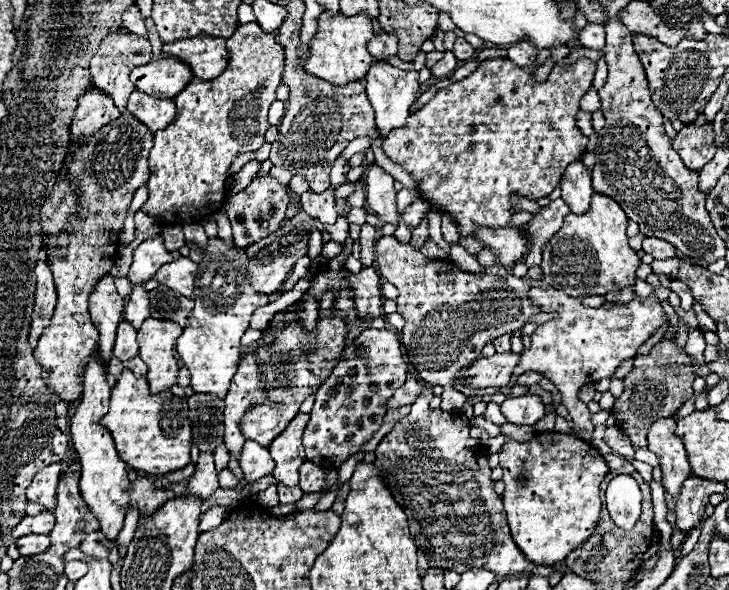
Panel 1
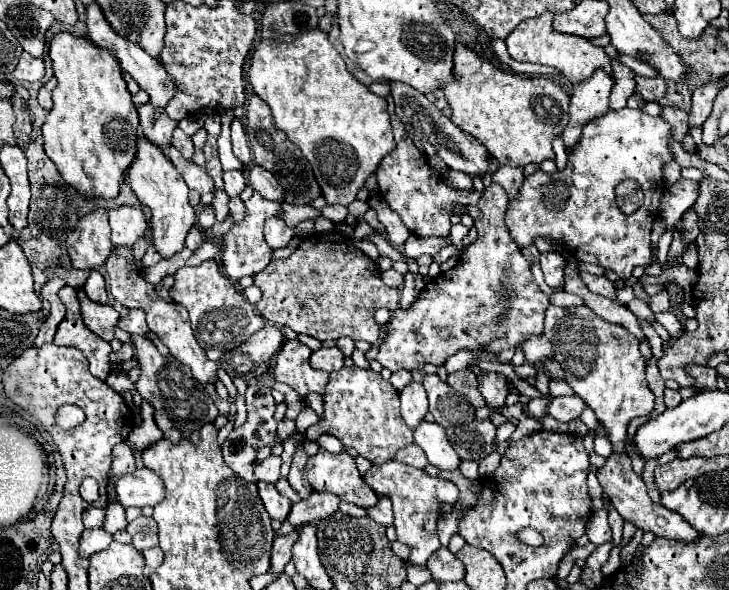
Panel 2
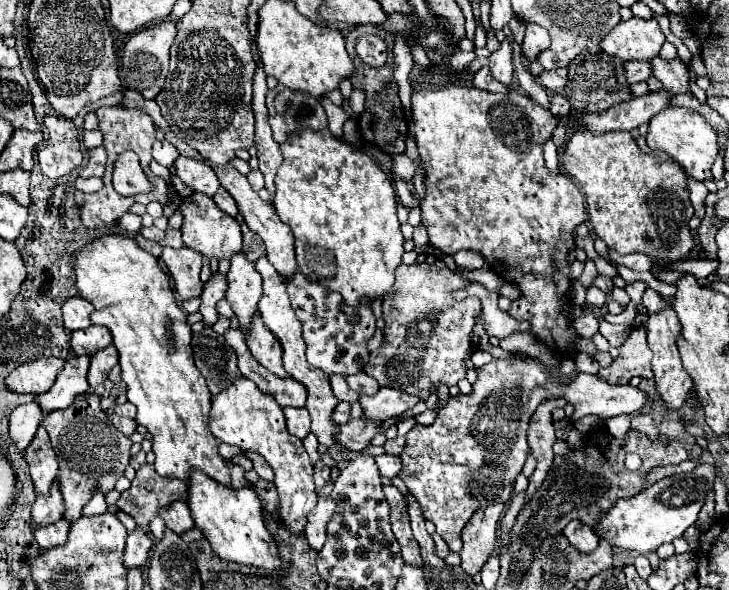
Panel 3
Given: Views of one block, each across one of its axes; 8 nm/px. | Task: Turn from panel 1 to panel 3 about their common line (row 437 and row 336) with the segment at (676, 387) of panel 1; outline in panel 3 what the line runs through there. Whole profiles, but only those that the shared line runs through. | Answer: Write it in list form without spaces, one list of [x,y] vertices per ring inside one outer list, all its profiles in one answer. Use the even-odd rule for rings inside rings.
[[[632,326],[628,338],[618,348],[618,358],[610,364],[610,368],[600,370],[598,376],[608,384],[628,384],[632,376],[652,378],[650,364],[646,364],[646,356],[652,356],[646,344],[646,332],[646,326]]]

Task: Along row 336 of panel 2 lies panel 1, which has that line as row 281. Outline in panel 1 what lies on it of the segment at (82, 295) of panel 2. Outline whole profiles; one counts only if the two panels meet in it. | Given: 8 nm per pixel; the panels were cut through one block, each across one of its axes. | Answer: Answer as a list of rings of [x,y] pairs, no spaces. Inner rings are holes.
[[[112,276],[102,278],[90,296],[90,316],[100,332],[96,350],[100,354],[100,362],[104,362],[104,366],[108,364],[108,360],[112,356],[116,330],[118,330],[118,324],[122,322],[124,306],[126,306],[126,300],[116,292],[114,278]]]

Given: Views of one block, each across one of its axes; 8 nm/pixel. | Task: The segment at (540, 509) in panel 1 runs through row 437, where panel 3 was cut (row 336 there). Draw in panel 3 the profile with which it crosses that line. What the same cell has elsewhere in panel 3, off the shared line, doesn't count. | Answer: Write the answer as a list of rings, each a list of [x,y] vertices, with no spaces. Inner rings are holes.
[[[444,86],[438,90],[414,90],[412,92],[412,122],[410,122],[410,134],[416,140],[420,158],[424,160],[426,166],[426,198],[422,200],[420,208],[422,208],[422,224],[428,230],[430,236],[430,244],[440,248],[446,254],[456,254],[458,250],[466,248],[466,250],[476,250],[484,256],[484,260],[488,262],[488,266],[502,276],[504,280],[510,280],[512,284],[516,284],[522,290],[522,298],[518,298],[516,302],[512,302],[508,314],[516,320],[528,320],[532,324],[530,332],[536,340],[540,340],[542,344],[546,344],[550,350],[554,352],[566,352],[572,348],[576,334],[572,334],[572,320],[570,320],[570,266],[566,262],[568,250],[574,246],[574,230],[578,224],[582,224],[586,220],[586,206],[584,206],[584,196],[578,190],[578,186],[574,184],[572,178],[560,174],[554,176],[552,172],[546,170],[544,166],[544,156],[542,156],[542,144],[552,136],[552,130],[556,126],[556,118],[550,114],[550,110],[544,110],[542,106],[538,106],[534,100],[530,100],[526,94],[518,92],[518,90],[510,90],[508,94],[492,94],[486,90],[478,90],[474,86],[466,88],[466,86]]]

